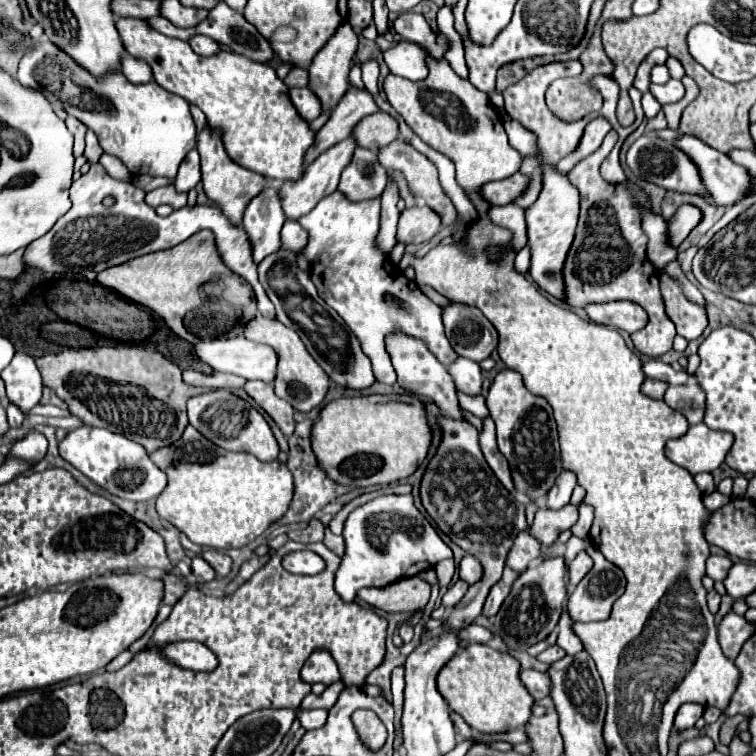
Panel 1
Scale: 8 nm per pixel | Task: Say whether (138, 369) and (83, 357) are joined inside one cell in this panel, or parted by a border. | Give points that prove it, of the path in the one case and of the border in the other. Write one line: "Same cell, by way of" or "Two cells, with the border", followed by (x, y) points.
Same cell, by way of (108, 374)

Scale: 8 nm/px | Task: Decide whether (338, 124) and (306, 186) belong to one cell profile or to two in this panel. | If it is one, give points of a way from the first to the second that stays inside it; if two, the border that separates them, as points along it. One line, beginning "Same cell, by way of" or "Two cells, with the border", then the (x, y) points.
Two cells, with the border (306, 166), (312, 164), (320, 154), (329, 150), (332, 146), (351, 137)

